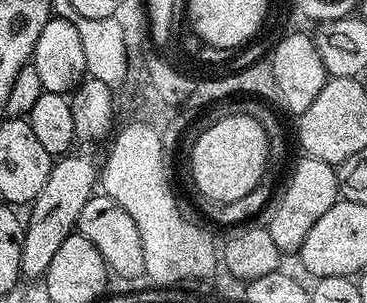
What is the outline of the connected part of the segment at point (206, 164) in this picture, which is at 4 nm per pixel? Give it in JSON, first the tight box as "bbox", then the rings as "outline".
{"bbox":[189,116,269,204],"outline":[[[229,116],[215,122],[197,138],[192,146],[189,165],[192,178],[195,180],[194,191],[203,195],[207,202],[217,204],[237,202],[237,198],[249,194],[253,186],[257,186],[265,177],[269,168],[267,147],[267,130],[253,117]]]}

